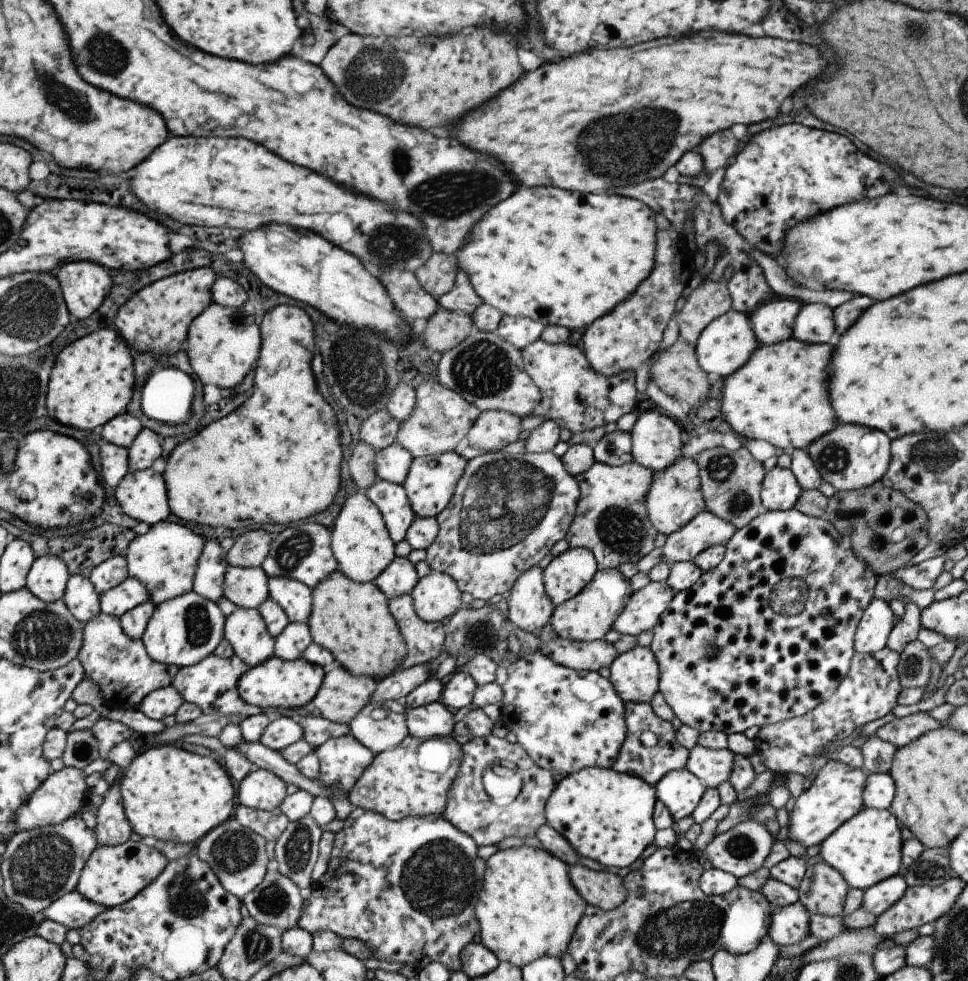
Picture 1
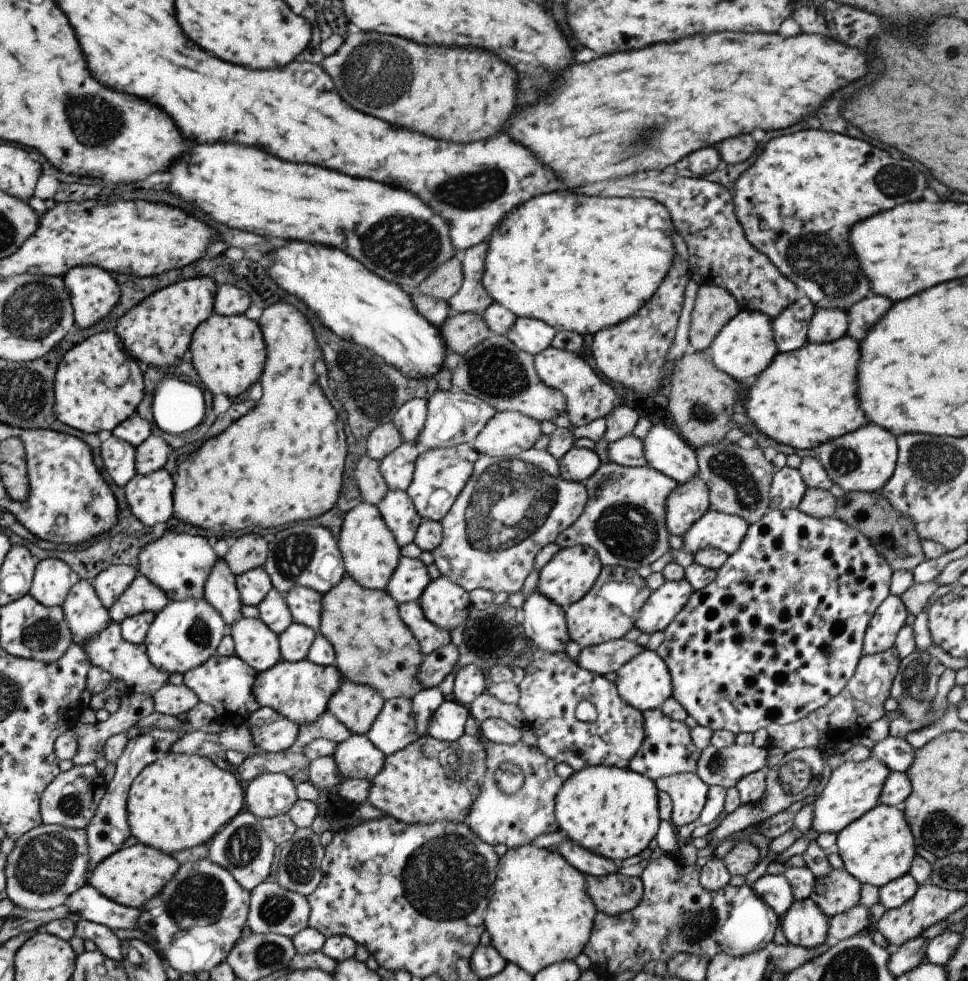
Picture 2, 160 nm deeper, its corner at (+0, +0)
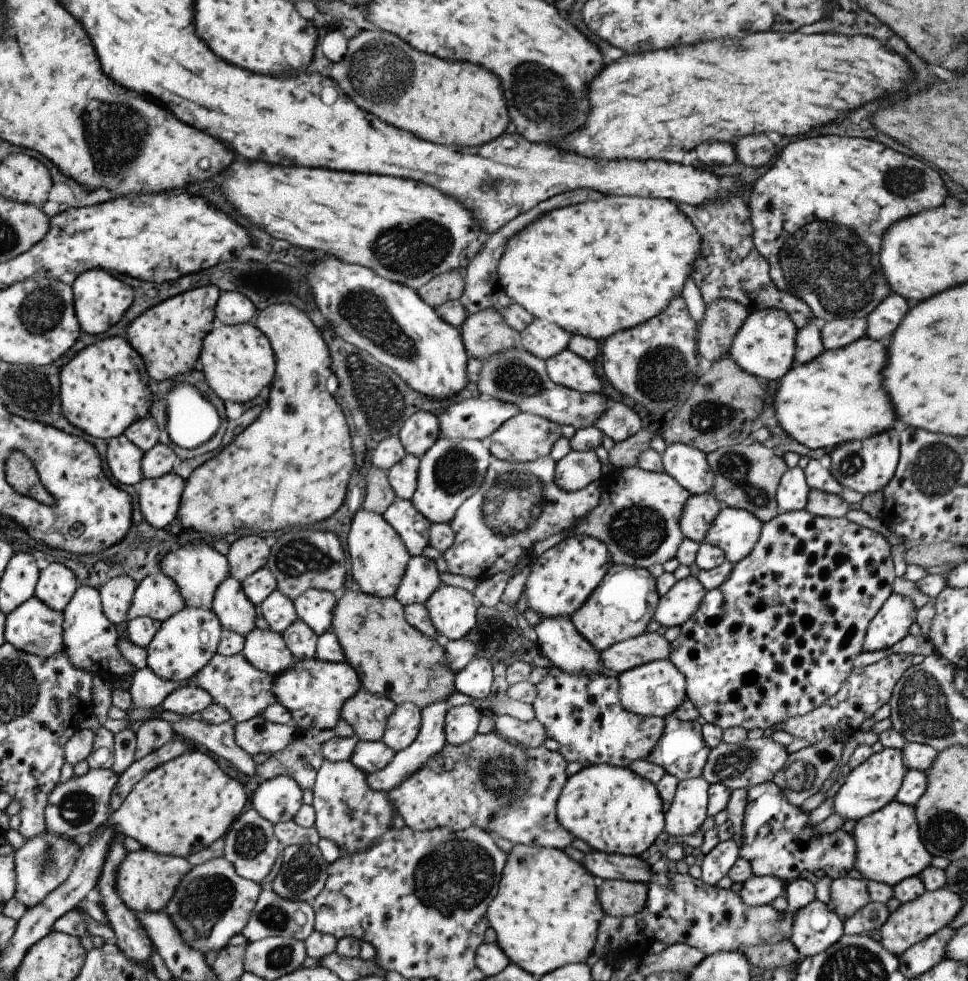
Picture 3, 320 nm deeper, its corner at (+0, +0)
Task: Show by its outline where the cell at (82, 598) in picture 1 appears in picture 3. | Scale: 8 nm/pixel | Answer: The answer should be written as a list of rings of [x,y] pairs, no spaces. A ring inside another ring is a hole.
[[[81,585],[65,605],[63,612],[63,651],[75,668],[105,678],[109,683],[132,676],[134,666],[126,662],[118,651],[118,635],[114,624],[103,613],[100,593],[95,587]]]

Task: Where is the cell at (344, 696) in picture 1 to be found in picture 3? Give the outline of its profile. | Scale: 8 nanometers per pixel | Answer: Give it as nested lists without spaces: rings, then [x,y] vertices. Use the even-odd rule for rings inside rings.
[[[359,689],[341,707],[341,718],[352,728],[359,741],[379,741],[395,703],[383,695]]]

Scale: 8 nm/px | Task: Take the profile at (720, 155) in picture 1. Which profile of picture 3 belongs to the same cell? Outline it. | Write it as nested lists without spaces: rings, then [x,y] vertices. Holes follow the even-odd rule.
[[[765,134],[743,136],[735,142],[736,160],[748,167],[760,167],[775,158],[775,146]]]

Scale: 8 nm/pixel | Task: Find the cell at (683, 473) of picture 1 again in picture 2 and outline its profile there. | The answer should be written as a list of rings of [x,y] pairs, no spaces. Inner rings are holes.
[[[698,476],[677,485],[665,501],[665,524],[670,534],[682,537],[709,510],[708,488]]]

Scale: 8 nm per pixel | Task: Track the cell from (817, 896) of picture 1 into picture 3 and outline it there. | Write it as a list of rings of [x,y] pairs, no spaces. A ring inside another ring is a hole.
[[[841,877],[830,882],[830,904],[833,912],[844,921],[869,902],[864,879]]]

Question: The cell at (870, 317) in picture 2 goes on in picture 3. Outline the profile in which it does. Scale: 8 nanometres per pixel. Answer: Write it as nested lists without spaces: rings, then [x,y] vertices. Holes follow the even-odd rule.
[[[893,293],[887,296],[866,316],[865,336],[873,340],[889,340],[907,310],[907,300],[901,295]]]

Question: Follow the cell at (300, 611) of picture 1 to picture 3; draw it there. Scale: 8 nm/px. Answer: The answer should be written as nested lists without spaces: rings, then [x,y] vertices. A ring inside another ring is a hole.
[[[307,589],[292,600],[297,619],[304,622],[317,636],[330,630],[336,600],[329,591]]]

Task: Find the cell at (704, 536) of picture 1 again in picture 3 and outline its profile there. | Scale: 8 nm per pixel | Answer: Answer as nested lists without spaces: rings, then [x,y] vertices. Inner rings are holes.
[[[727,507],[717,513],[702,542],[719,547],[734,565],[752,551],[762,524],[753,513]]]

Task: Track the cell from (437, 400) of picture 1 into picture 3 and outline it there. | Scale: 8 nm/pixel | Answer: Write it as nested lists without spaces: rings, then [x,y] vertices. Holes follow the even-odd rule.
[[[478,397],[453,404],[438,416],[439,436],[448,439],[481,440],[489,437],[521,410],[518,406],[491,398]]]

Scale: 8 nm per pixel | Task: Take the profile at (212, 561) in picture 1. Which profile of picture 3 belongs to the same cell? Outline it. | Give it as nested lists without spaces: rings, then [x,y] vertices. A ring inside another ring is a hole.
[[[227,577],[216,586],[210,605],[223,629],[244,637],[255,628],[255,606],[245,596],[240,582],[233,577]]]

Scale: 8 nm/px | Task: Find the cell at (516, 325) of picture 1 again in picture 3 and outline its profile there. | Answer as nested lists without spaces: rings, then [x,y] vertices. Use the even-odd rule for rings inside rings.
[[[533,319],[519,336],[521,349],[545,361],[565,350],[573,335],[549,321]]]

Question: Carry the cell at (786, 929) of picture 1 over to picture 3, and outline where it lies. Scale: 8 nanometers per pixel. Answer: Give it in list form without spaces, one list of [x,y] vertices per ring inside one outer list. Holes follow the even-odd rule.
[[[813,900],[793,914],[788,944],[798,950],[801,958],[812,957],[832,947],[844,933],[842,928],[842,920],[833,911],[830,912],[822,902]]]

